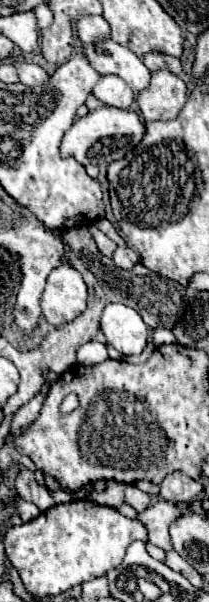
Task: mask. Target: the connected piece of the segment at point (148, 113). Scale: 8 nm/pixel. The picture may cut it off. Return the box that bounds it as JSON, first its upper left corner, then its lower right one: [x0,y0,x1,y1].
[137,71,187,121]

